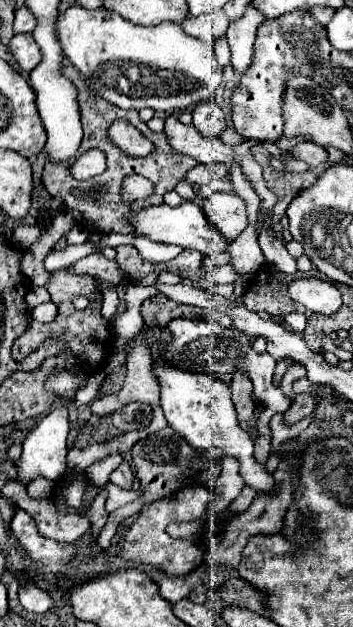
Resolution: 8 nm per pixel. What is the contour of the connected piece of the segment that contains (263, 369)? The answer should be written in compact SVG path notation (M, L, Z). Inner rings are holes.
M175 318L165 326L171 334L171 342L163 342L159 350L163 350L163 362L169 366L175 366L179 370L187 372L207 372L207 374L227 374L235 370L247 370L249 378L255 386L255 396L261 402L257 410L257 438L255 438L255 456L259 460L267 460L269 456L269 444L271 444L271 416L285 412L291 406L291 400L283 396L283 392L273 384L273 374L275 374L275 358L269 352L257 354L251 348L249 336L241 334L239 330L233 328L223 328L217 322L211 320L185 320L185 318Z

